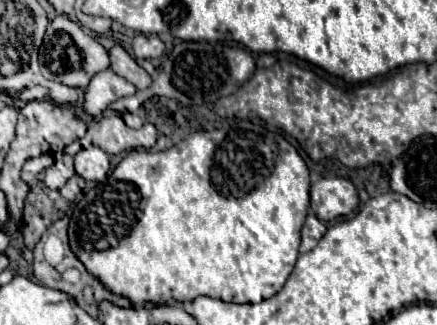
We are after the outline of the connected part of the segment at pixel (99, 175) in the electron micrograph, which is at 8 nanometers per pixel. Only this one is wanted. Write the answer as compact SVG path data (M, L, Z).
M84 148L74 156L74 168L84 180L104 182L110 170L110 156L100 148Z

